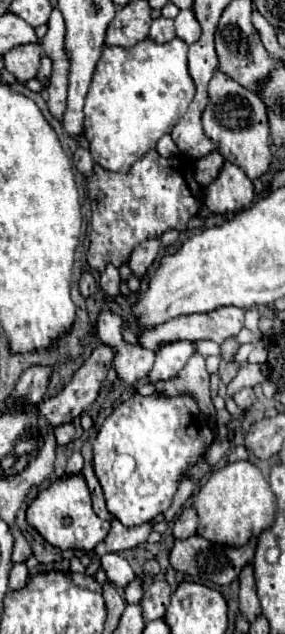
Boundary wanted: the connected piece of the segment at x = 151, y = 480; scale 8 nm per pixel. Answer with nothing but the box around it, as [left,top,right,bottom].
[93,395,213,527]

